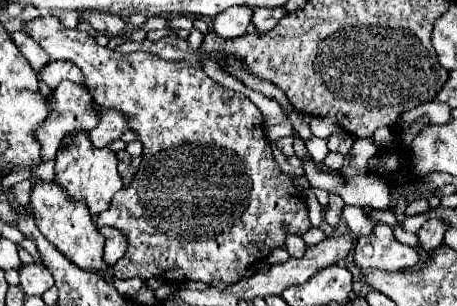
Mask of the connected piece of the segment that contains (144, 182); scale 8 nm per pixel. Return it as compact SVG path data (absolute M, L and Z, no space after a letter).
M41 17L41 19L35 19L31 23L27 23L27 33L47 51L47 55L57 61L57 59L63 59L63 61L71 61L75 63L83 77L85 77L85 85L89 87L95 103L99 103L101 107L107 107L107 109L115 109L115 111L121 111L127 119L129 119L129 129L137 135L137 139L143 143L143 155L141 155L141 165L131 181L131 185L125 189L119 191L119 195L113 197L113 203L109 207L109 211L101 213L97 217L97 225L109 225L109 227L115 227L119 229L125 237L127 237L127 253L123 259L119 259L115 265L113 265L113 275L117 279L133 279L133 277L139 277L139 279L149 279L149 277L159 277L163 281L203 281L203 283L213 283L213 281L225 281L225 283L235 283L241 279L241 275L253 267L257 261L263 261L271 255L273 249L277 247L285 247L285 237L287 235L303 235L305 231L311 229L311 221L309 221L309 211L307 211L307 203L305 203L305 195L293 185L291 177L285 175L275 157L273 157L273 151L271 151L271 145L265 137L265 131L263 131L263 117L261 117L261 111L253 105L253 101L249 97L245 97L243 93L237 93L237 91L231 91L231 89L225 89L221 85L217 85L215 81L211 81L199 67L189 67L189 63L167 63L165 59L159 59L157 55L147 55L143 51L135 51L135 53L117 53L117 51L111 51L107 47L101 47L95 43L95 39L87 33L87 31L79 31L79 29L65 29L61 25L61 21L57 17Z

